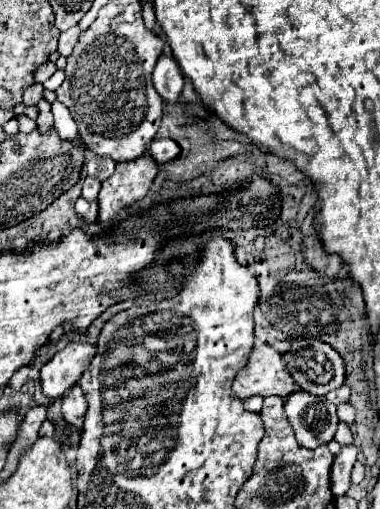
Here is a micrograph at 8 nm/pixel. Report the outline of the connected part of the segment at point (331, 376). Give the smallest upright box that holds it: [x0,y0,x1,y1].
[282,340,344,396]

